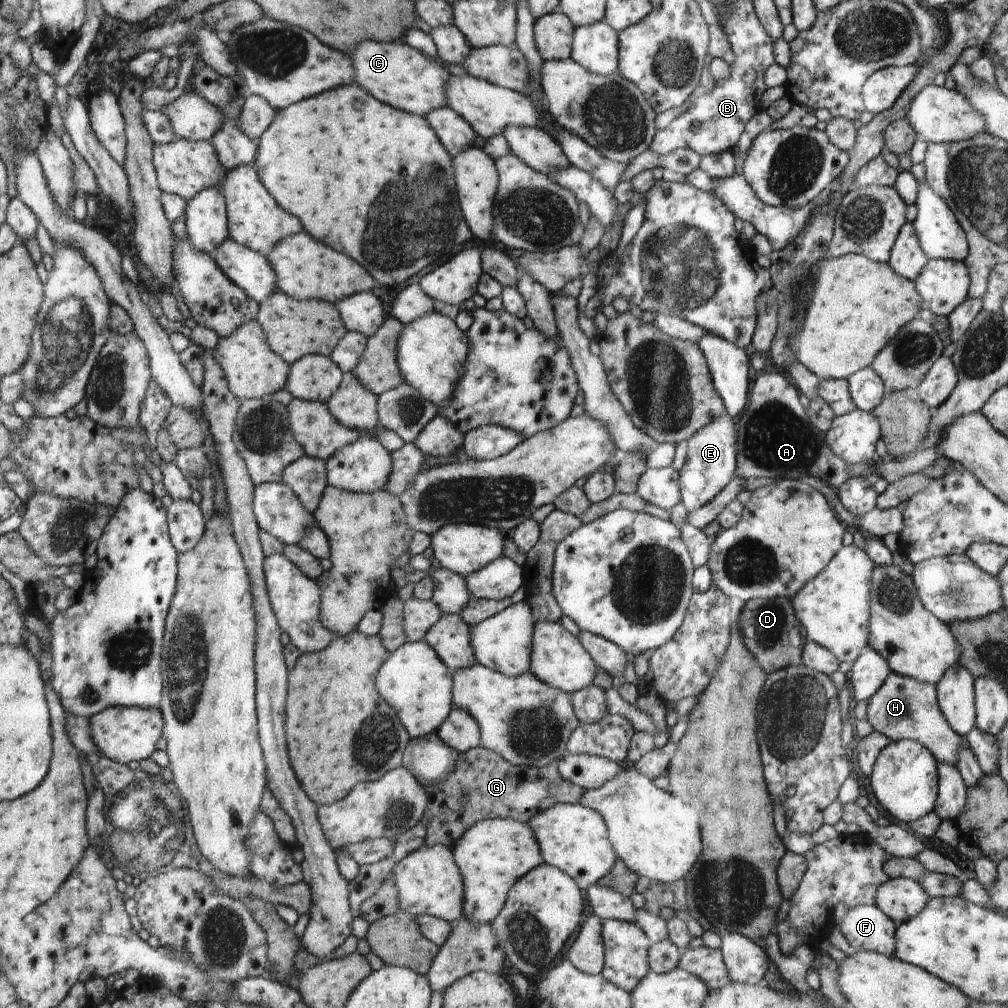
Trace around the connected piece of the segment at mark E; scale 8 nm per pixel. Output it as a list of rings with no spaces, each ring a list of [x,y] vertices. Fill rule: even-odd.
[[[730,415],[714,420],[701,429],[694,438],[688,440],[686,460],[678,471],[679,489],[682,504],[689,514],[706,506],[723,488],[727,487],[730,478],[737,472],[736,466],[736,431]]]

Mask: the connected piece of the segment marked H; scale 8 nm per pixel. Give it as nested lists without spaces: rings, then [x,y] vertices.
[[[891,672],[879,691],[867,700],[867,720],[872,724],[874,731],[884,733],[884,736],[887,736],[892,742],[902,739],[918,741],[934,754],[936,760],[953,767],[959,762],[963,744],[968,744],[968,740],[956,733],[943,716],[942,709],[939,707],[938,690],[935,685],[917,681],[915,678],[902,676],[895,672]]]

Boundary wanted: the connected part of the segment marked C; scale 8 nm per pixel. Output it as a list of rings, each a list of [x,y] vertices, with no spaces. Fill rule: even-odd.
[[[363,41],[348,55],[356,68],[355,84],[371,93],[376,100],[421,117],[447,106],[445,85],[452,75],[442,65],[422,55],[406,42]]]

